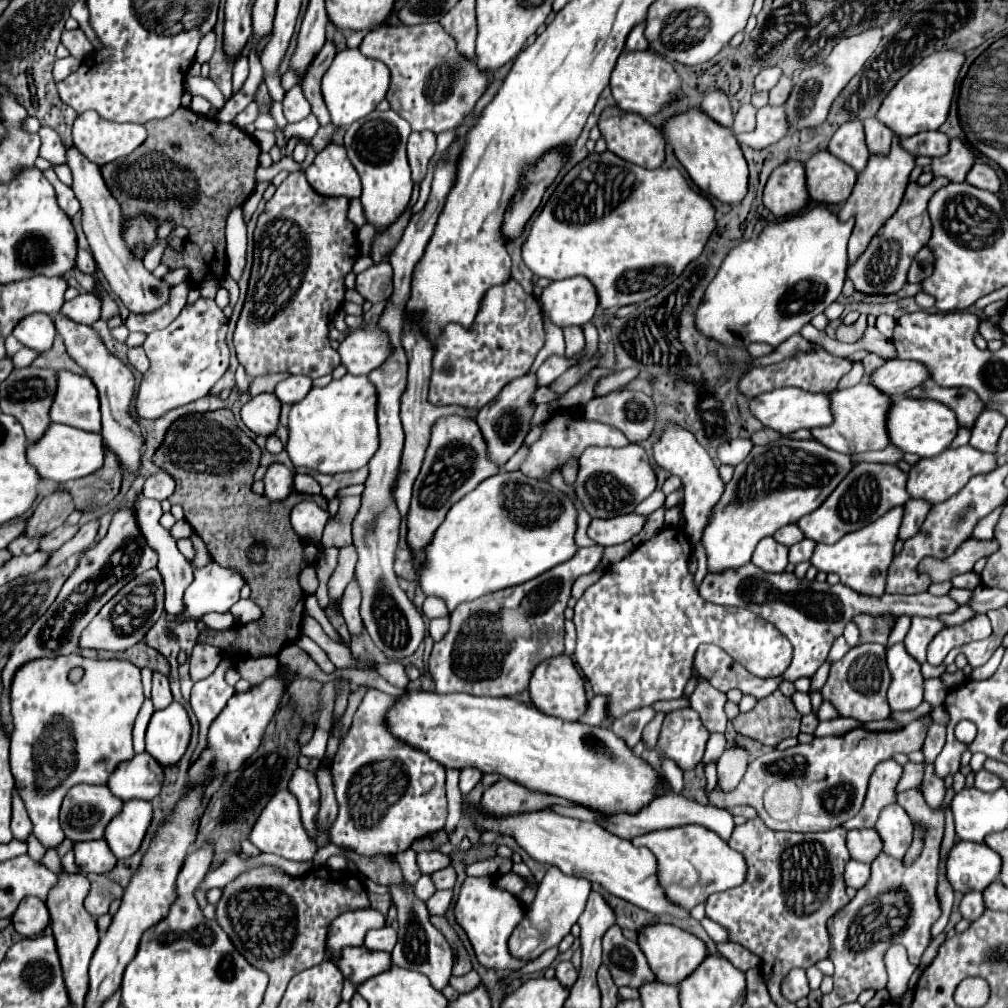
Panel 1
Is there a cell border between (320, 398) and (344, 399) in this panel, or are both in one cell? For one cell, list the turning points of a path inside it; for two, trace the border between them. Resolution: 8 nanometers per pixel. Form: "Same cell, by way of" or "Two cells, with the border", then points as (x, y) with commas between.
Same cell, by way of (332, 402)

